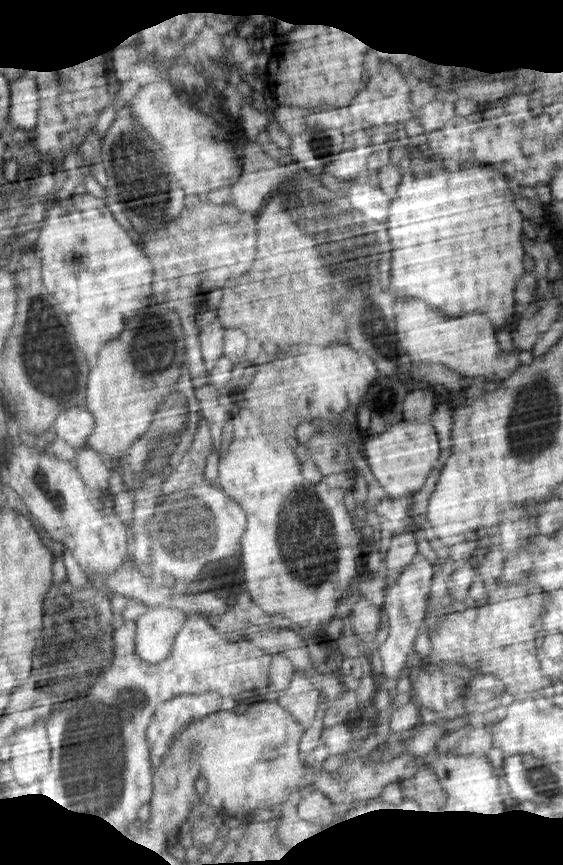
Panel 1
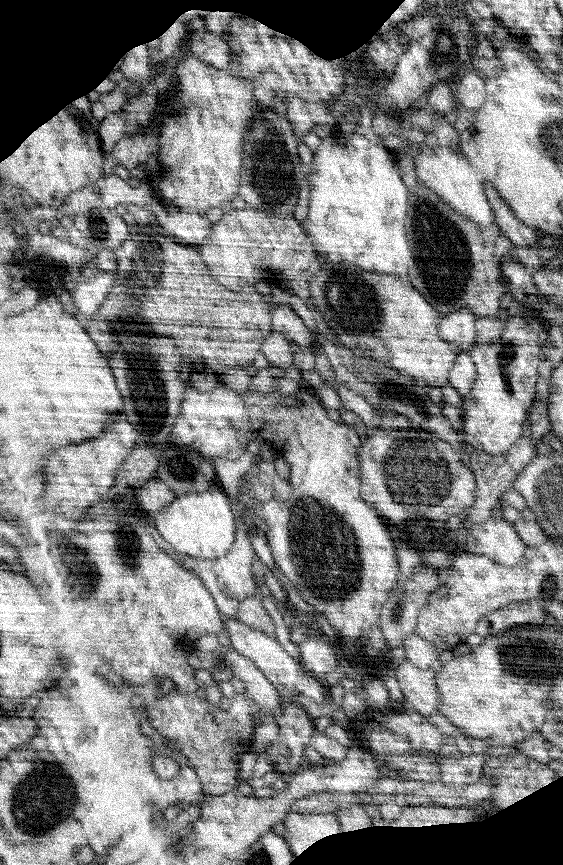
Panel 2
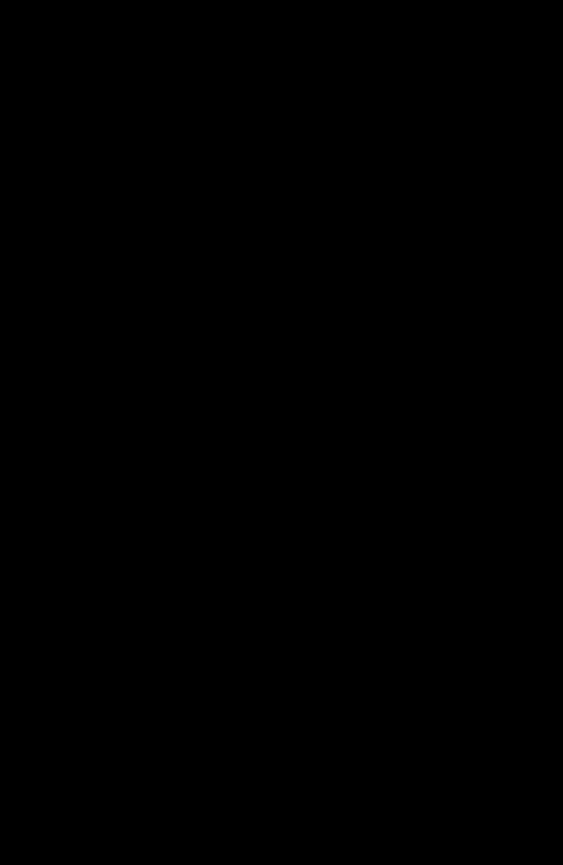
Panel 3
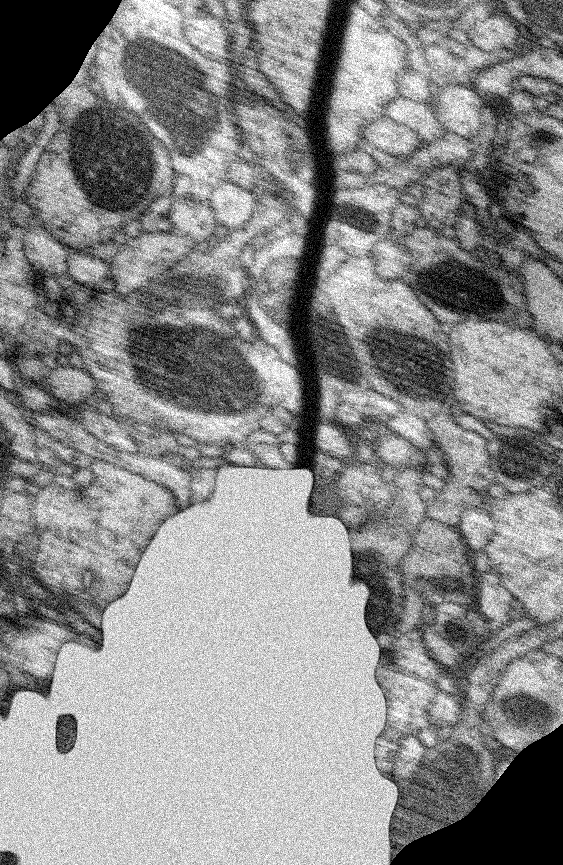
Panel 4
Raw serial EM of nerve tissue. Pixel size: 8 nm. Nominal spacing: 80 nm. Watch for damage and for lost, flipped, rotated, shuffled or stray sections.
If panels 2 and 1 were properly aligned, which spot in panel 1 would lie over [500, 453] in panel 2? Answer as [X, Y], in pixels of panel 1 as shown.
[105, 558]

